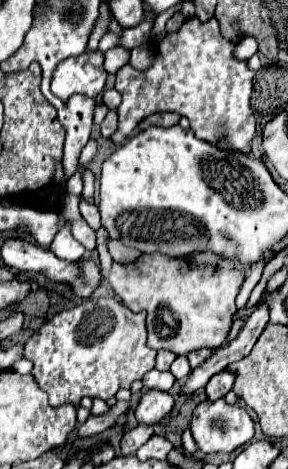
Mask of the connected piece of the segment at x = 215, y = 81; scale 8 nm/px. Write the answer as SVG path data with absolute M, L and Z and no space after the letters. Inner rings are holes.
M193 16L193 18L187 18L177 32L167 34L163 40L159 40L155 44L155 58L153 58L153 64L147 70L137 70L131 64L125 64L117 72L117 80L115 80L115 90L121 92L123 102L117 108L119 124L117 124L117 130L111 134L111 142L113 144L125 142L129 138L129 134L135 130L135 126L143 118L147 118L149 114L177 112L179 116L189 118L191 130L195 132L195 136L199 140L207 140L207 142L215 144L217 148L223 148L223 142L225 142L227 148L241 152L241 154L249 154L251 152L249 142L253 140L255 130L257 130L257 122L255 122L255 116L253 116L253 110L251 110L251 94L253 94L255 72L247 66L247 60L235 58L233 50L235 50L239 40L241 40L241 36L237 40L223 38L217 18L201 22L199 18Z

